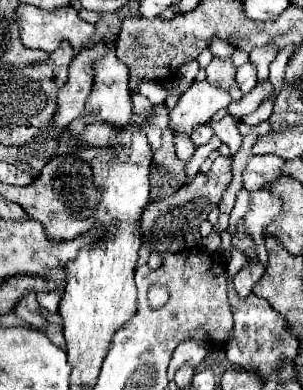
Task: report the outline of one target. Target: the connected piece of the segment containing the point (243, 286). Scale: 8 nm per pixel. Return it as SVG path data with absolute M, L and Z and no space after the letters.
M250 261L246 263L236 275L234 275L234 287L236 293L244 299L252 293L252 287L262 279L264 275L264 265L260 265L258 261Z

